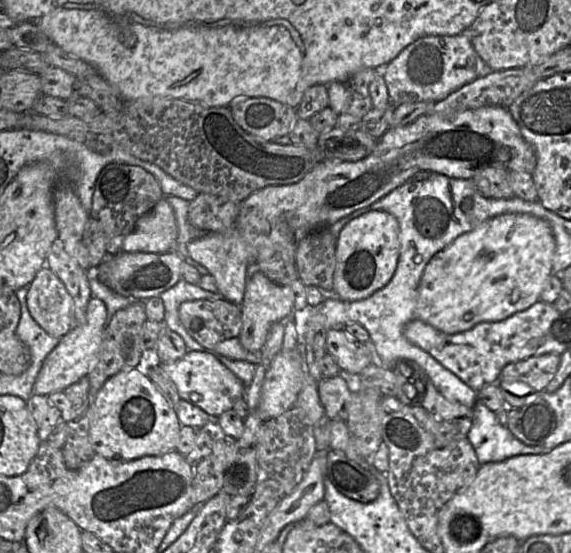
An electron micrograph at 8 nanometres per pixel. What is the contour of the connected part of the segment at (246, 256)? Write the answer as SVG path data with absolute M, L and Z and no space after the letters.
M498 105L484 106L464 110L449 117L435 113L424 114L407 125L389 127L378 139L374 150L361 160L324 160L297 183L267 186L254 192L240 204L238 217L230 229L224 232L205 233L186 244L188 256L207 269L215 279L218 293L224 300L240 306L244 299L247 267L250 263L256 263L261 247L275 249L281 253L285 261L294 261L299 242L309 233L329 227L354 211L370 206L390 191L410 181L419 171L429 171L451 178L471 179L482 169L491 166L504 167L509 171L524 171L531 175L536 166L535 152L523 138L507 108Z

